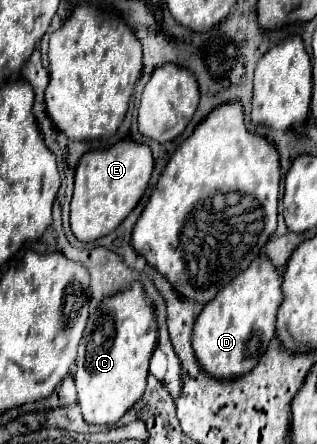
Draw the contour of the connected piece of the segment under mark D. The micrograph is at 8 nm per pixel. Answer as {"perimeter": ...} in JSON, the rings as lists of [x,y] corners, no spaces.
{"perimeter":[[[262,254],[236,280],[226,284],[196,318],[192,344],[202,368],[216,378],[236,378],[250,372],[276,334],[274,324],[280,304],[282,276],[270,258]]]}

